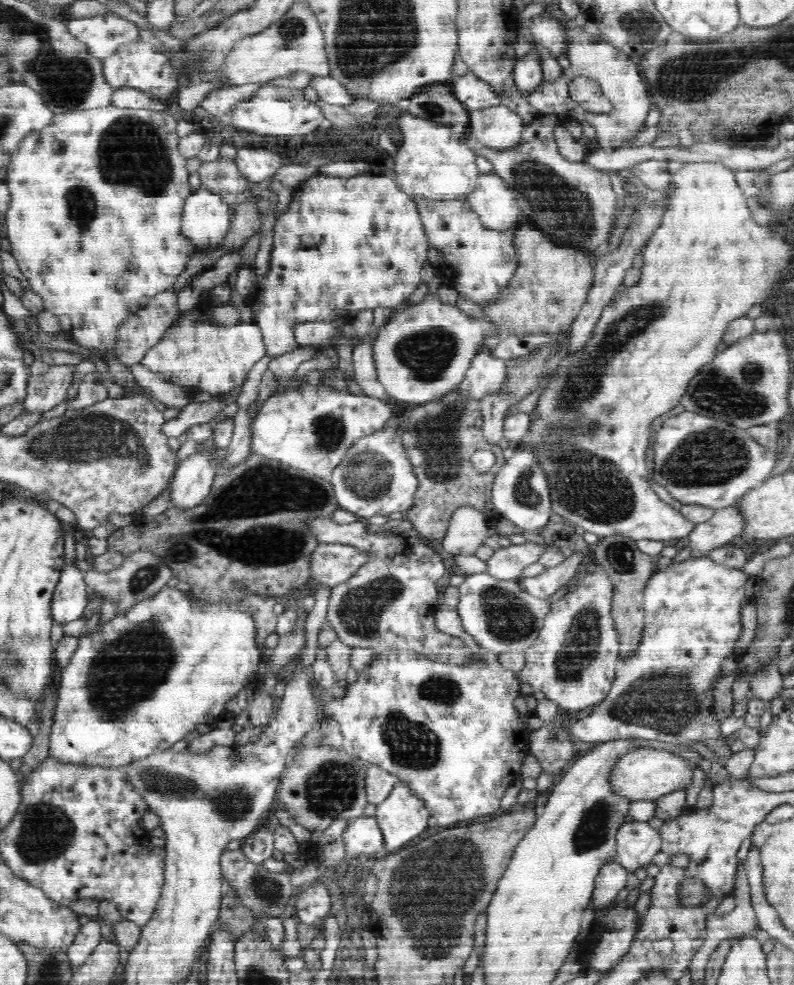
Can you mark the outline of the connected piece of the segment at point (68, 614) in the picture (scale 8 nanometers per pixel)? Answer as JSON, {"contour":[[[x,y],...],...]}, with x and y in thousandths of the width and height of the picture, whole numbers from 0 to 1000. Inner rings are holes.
{"contour":[[[89,541],[83,542],[82,572],[76,578],[64,610],[64,626],[73,634],[101,627],[110,614],[108,588],[106,580],[98,577],[96,549]]]}

